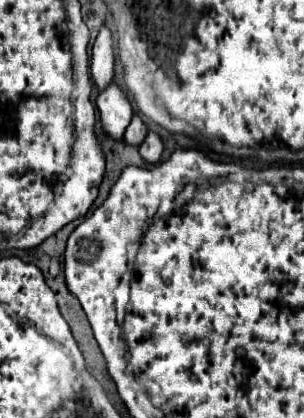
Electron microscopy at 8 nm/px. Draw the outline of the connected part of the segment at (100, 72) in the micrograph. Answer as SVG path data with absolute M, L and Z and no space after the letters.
M101 26L97 40L93 44L93 56L91 56L91 76L99 90L103 90L111 82L113 68L115 68L113 34L107 26Z

